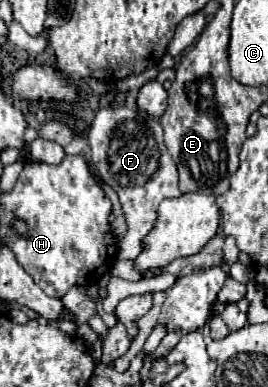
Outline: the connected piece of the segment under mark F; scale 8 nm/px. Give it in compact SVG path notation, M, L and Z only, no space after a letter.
M124 105L100 109L88 129L88 143L90 161L98 169L104 183L118 193L126 215L128 233L118 243L118 259L134 261L140 253L142 237L154 227L160 201L182 195L178 189L176 165L162 139L162 125L156 123L156 119L152 119L148 113L138 113L136 109L128 109Z

